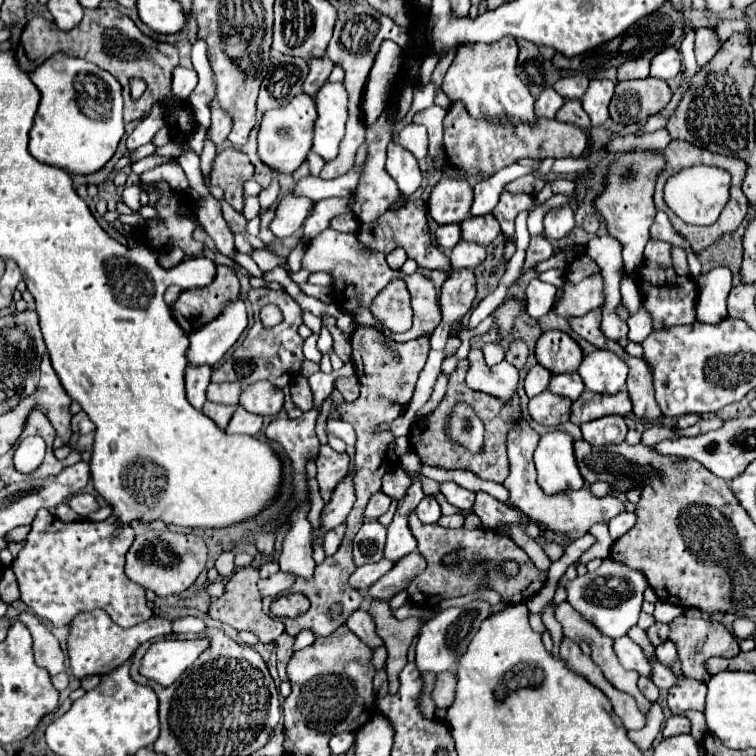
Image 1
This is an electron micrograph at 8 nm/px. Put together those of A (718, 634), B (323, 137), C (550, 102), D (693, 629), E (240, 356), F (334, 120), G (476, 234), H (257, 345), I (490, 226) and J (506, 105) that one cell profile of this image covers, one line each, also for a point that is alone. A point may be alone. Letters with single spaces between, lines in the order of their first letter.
A D
B F
C
E H
G I
J

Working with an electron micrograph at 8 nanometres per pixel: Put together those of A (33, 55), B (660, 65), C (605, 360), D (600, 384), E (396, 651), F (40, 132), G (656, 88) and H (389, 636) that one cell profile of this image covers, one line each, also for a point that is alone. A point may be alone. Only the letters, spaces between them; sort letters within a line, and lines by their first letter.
A
B
C D
E H
F
G

